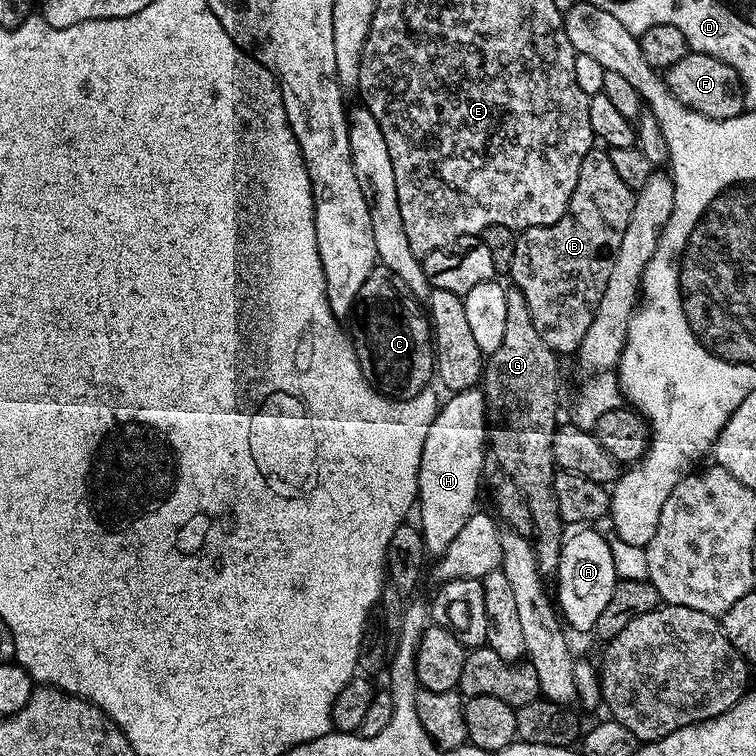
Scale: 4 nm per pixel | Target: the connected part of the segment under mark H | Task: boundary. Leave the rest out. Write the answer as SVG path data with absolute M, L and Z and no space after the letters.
M479 387L465 392L454 392L449 400L439 405L434 422L426 434L426 442L422 446L422 458L418 470L418 527L424 536L427 551L439 558L454 542L458 530L466 526L468 519L477 511L476 495L480 492L480 475L484 472L484 456L486 460L486 409L484 393Z

